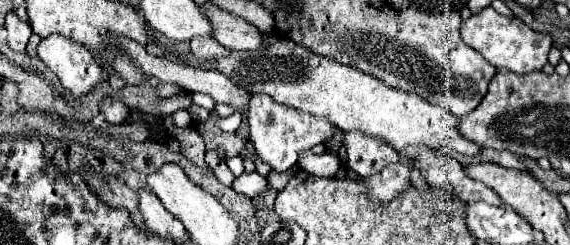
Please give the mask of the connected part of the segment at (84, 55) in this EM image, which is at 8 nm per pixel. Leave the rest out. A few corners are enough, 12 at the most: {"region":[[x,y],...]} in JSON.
{"region":[[41,38],[37,54],[61,84],[83,96],[105,72],[83,44]]}

